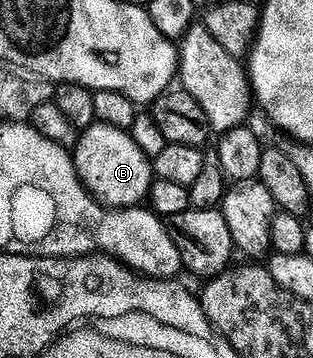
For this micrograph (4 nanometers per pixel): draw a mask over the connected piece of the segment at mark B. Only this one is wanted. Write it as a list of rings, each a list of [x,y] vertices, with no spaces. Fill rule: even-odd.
[[[96,122],[80,132],[76,147],[71,151],[73,164],[81,184],[98,203],[110,209],[124,209],[144,204],[155,178],[149,156],[135,145],[128,130]]]

